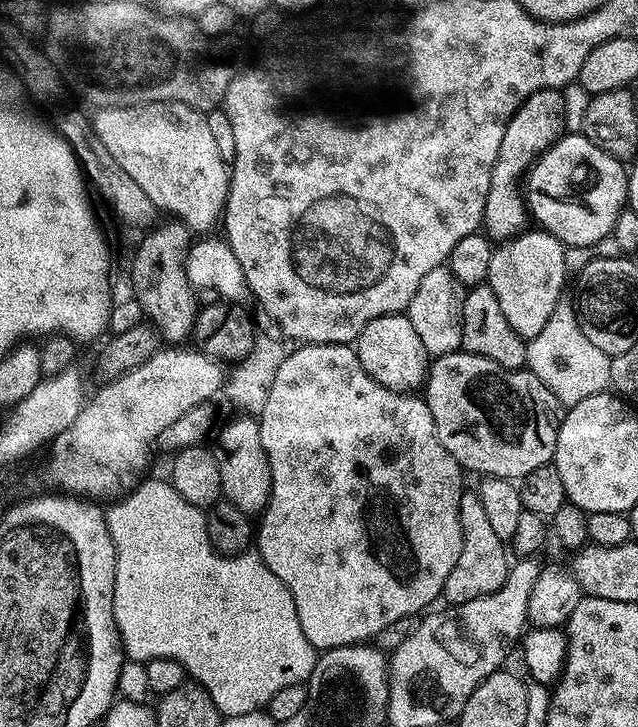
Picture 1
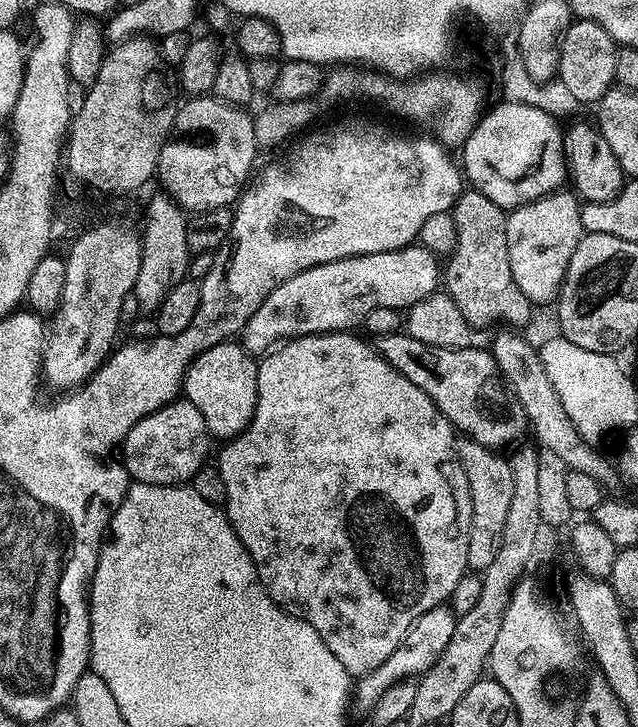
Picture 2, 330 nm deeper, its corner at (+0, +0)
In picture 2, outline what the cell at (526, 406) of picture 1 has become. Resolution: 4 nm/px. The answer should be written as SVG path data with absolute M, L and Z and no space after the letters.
M404 330L375 337L374 347L387 364L410 378L410 382L414 382L418 390L431 398L436 409L461 437L493 450L504 450L507 444L515 445L521 439L519 436L529 431L522 402L516 400L516 395L504 383L491 351L484 349L483 352L479 346L430 346L426 342L418 342L418 338L409 336Z

